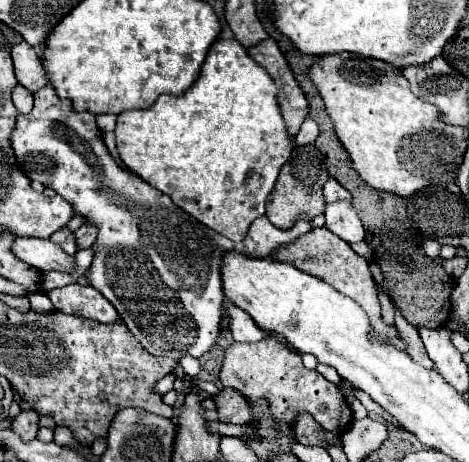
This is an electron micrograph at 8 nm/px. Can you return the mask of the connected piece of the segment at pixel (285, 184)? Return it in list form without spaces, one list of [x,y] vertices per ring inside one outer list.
[[[295,146],[291,158],[281,168],[277,184],[267,198],[267,218],[273,226],[281,230],[289,230],[297,218],[315,218],[323,214],[325,200],[323,200],[323,184],[327,182],[327,168],[323,162],[321,152],[315,146]]]

